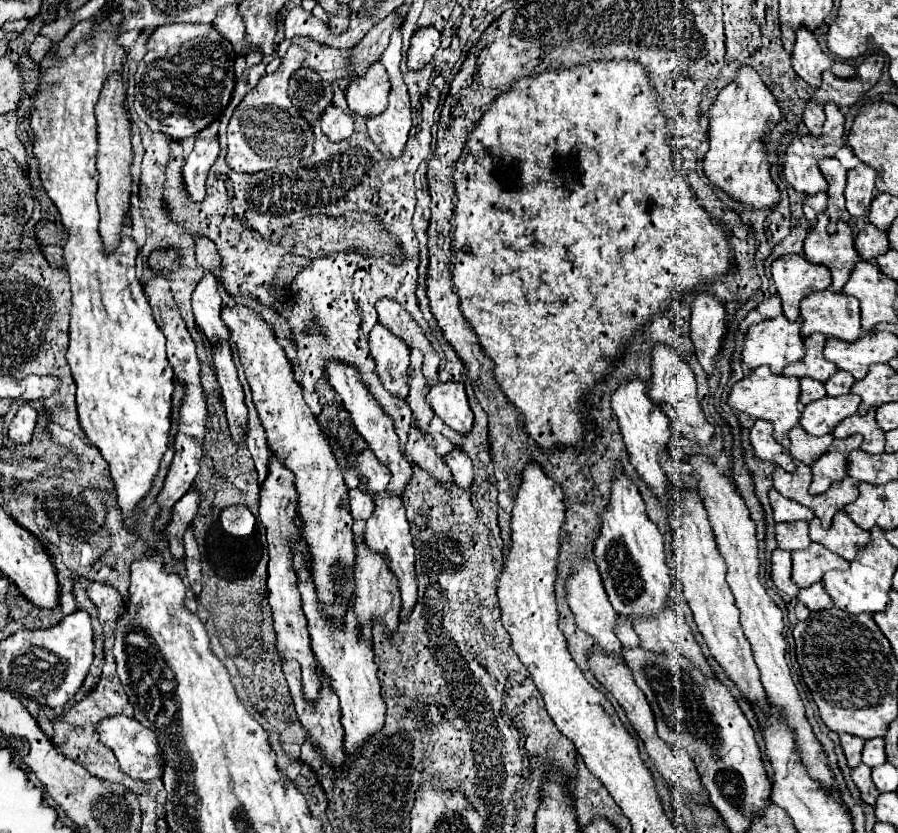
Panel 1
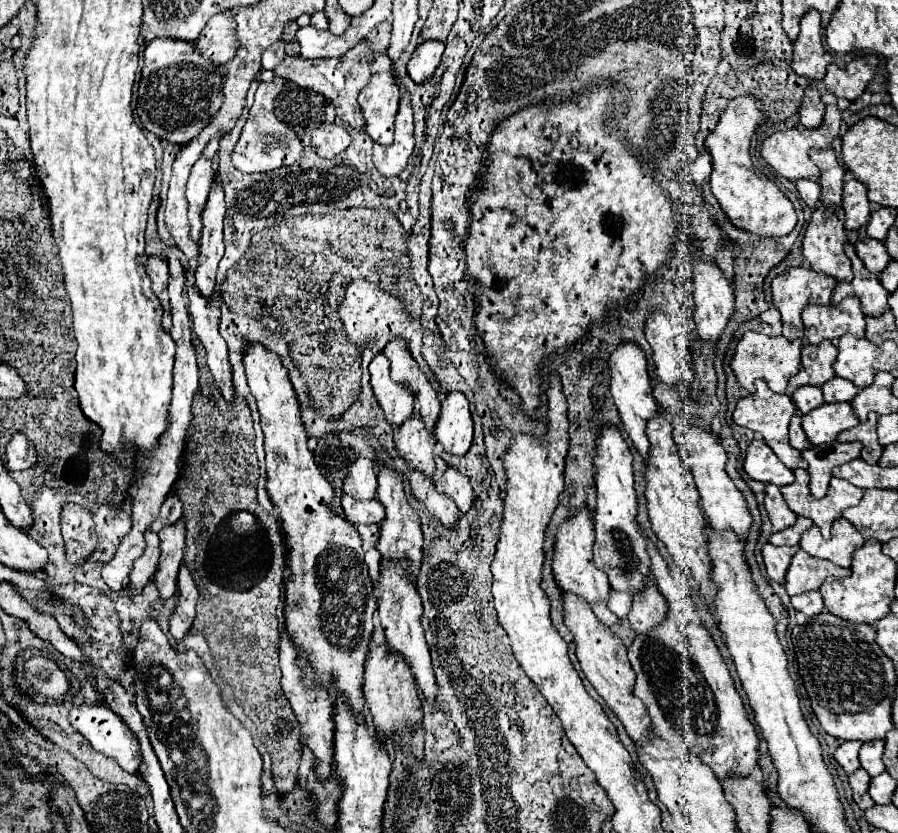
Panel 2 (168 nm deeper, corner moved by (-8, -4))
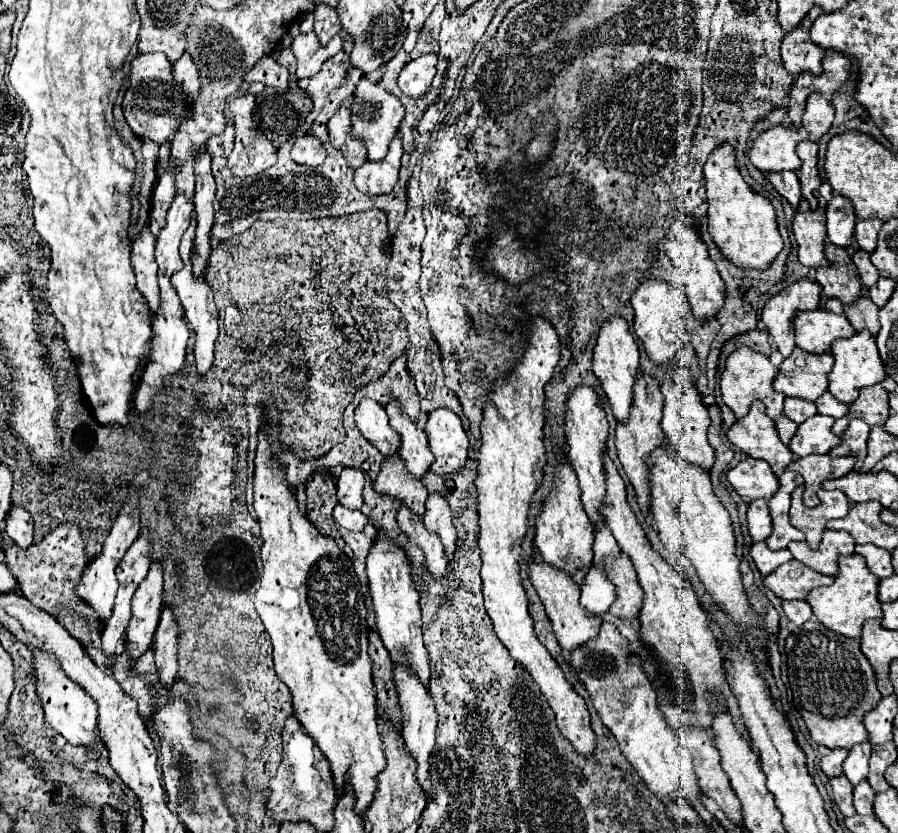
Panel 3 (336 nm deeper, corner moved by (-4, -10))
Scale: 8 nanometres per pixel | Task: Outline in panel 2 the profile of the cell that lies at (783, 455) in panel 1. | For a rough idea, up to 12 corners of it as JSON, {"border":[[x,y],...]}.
{"border":[[761,438],[749,444],[743,470],[751,480],[785,486],[793,472]]}

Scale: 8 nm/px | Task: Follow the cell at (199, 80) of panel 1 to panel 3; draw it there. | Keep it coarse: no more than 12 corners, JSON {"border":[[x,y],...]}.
{"border":[[163,52],[139,54],[123,114],[167,144],[193,106]]}

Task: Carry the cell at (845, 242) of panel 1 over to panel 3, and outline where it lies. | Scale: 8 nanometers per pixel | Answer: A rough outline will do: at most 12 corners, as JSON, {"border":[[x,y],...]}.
{"border":[[827,200],[815,212],[799,208],[793,234],[799,262],[827,268]]}

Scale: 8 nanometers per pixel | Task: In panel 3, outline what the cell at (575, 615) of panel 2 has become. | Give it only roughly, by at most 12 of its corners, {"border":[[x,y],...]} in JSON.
{"border":[[529,560],[533,582],[563,650],[599,636],[601,618],[579,604],[565,572]]}

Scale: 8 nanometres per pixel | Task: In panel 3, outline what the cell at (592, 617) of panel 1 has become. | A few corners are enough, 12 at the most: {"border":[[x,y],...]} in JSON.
{"border":[[565,460],[543,502],[535,546],[547,564],[583,584],[593,526]]}

